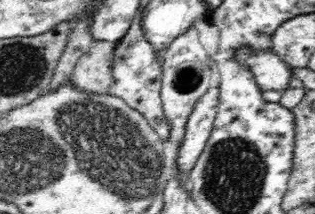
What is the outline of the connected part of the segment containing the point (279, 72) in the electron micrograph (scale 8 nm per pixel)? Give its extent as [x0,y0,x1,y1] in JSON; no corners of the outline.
[234,48,293,91]

